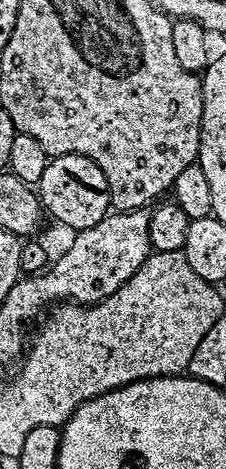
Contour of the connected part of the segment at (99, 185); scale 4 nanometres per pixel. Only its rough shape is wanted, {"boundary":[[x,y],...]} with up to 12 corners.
{"boundary":[[82,155],[50,158],[44,210],[74,232],[110,214],[103,169]]}

